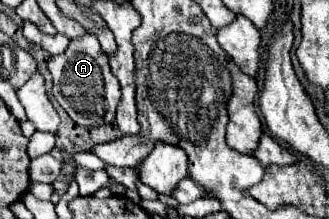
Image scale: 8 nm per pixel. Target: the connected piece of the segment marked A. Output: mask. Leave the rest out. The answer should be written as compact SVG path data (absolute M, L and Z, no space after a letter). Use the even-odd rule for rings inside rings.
M87 33L85 39L75 39L63 55L51 57L49 71L53 75L53 95L67 115L85 127L99 127L115 121L115 109L121 103L119 81L111 75L109 59L101 51L95 35Z

